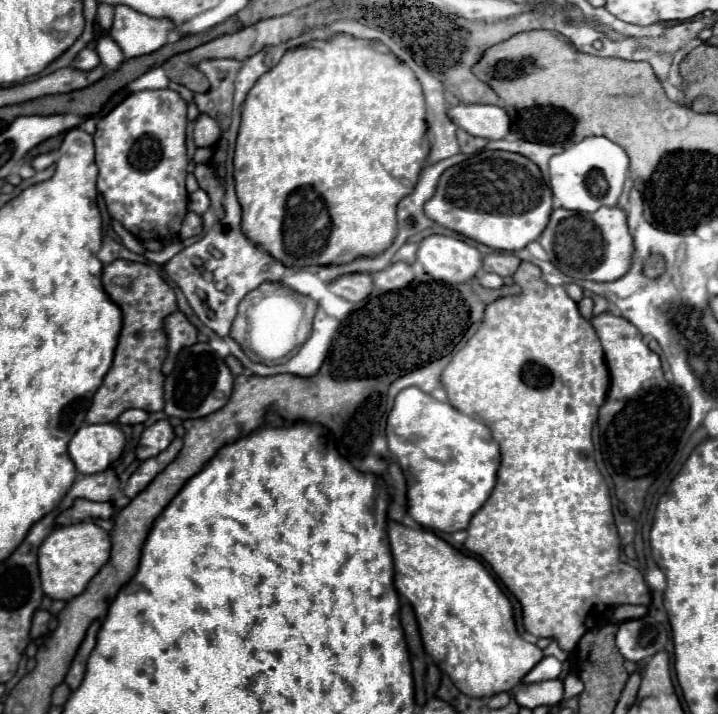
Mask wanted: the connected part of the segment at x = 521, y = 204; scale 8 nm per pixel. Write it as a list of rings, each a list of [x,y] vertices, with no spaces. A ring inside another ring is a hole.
[[[480,151],[478,155],[472,155],[464,163],[454,165],[442,173],[436,195],[424,205],[424,211],[442,227],[448,227],[482,245],[498,251],[518,251],[536,241],[546,229],[548,217],[552,213],[552,191],[544,183],[538,165],[534,165],[524,155],[508,151]]]

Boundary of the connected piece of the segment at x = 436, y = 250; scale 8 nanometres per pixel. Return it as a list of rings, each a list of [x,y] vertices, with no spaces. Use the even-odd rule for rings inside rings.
[[[428,235],[422,239],[416,259],[428,275],[444,283],[464,283],[482,265],[482,253],[476,247],[448,235]]]

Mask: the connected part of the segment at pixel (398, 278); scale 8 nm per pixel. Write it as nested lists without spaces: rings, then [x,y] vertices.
[[[394,263],[384,271],[374,273],[372,277],[374,277],[376,289],[396,291],[396,289],[404,289],[404,285],[408,285],[414,279],[414,271],[408,263]]]

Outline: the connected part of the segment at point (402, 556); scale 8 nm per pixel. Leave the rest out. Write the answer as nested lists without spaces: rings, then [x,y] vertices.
[[[388,521],[386,529],[394,555],[394,585],[396,591],[414,607],[426,653],[468,697],[488,697],[502,691],[512,691],[522,677],[544,659],[544,653],[540,647],[524,641],[516,633],[512,605],[486,567],[478,559],[462,555],[444,539],[432,535],[432,531],[404,527],[398,521]]]

